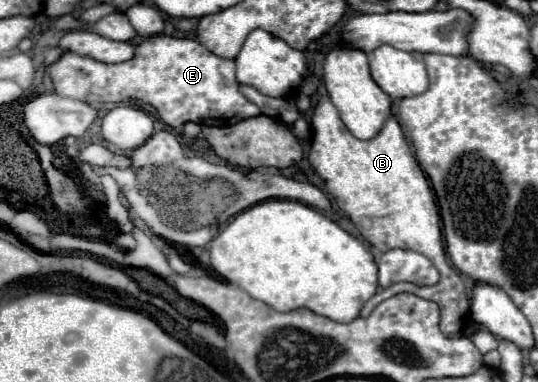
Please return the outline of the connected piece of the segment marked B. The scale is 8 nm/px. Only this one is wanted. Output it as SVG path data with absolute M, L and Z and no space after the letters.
M321 97L319 105L313 111L311 127L313 127L313 137L307 155L309 163L313 171L325 181L325 189L335 199L337 207L349 217L349 221L359 229L359 233L383 253L389 249L411 249L429 257L441 275L441 281L429 287L419 287L413 283L389 285L387 289L375 293L365 303L365 307L361 309L361 317L369 317L369 313L381 301L407 291L437 301L441 307L441 333L447 337L459 335L469 321L467 287L461 275L447 261L441 243L441 219L439 219L435 195L429 187L425 173L417 165L417 159L411 153L411 147L407 145L395 117L391 117L385 123L385 127L377 137L369 141L361 141L345 129L329 97Z

